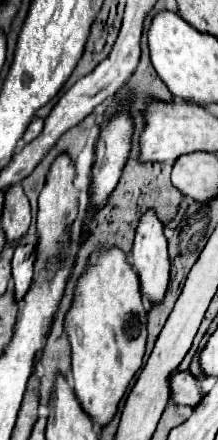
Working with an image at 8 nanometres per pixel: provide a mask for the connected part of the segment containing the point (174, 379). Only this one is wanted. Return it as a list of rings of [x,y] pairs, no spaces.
[[[175,371],[175,375],[171,375],[171,399],[181,405],[195,407],[201,399],[197,379],[187,371]]]

